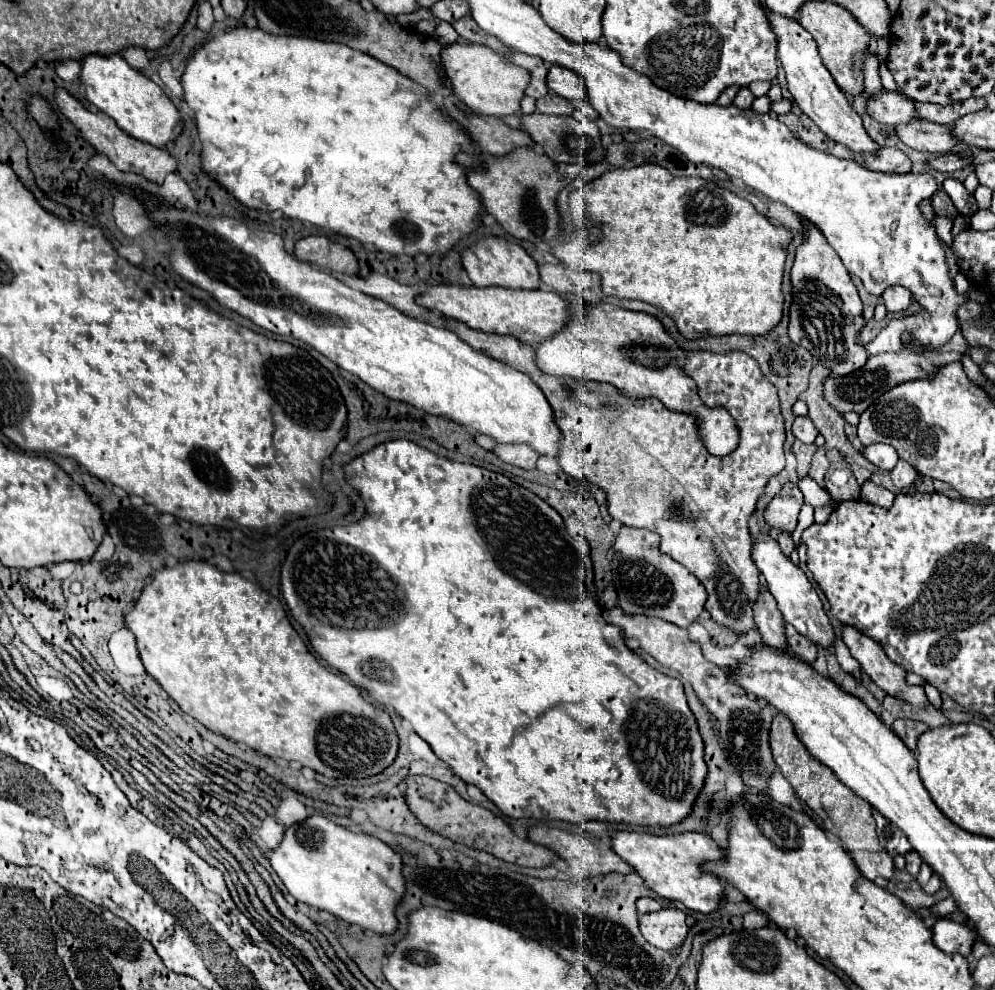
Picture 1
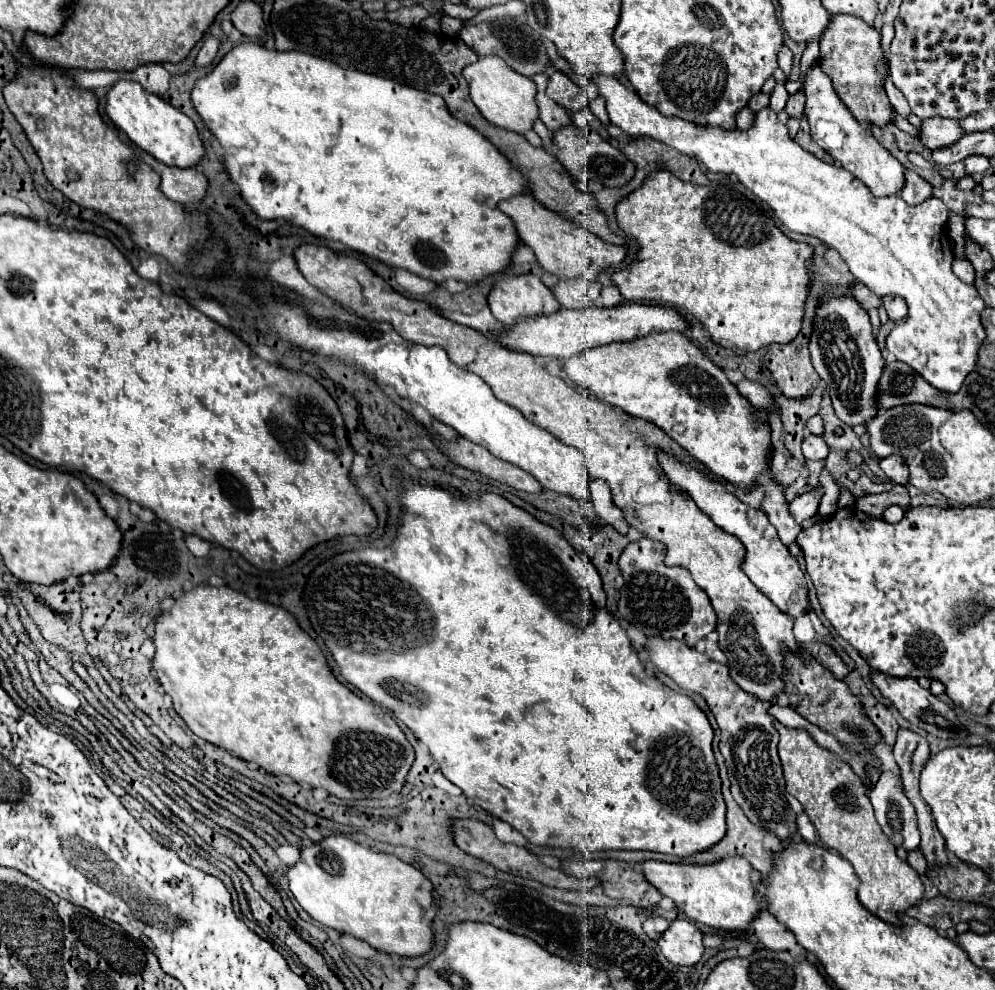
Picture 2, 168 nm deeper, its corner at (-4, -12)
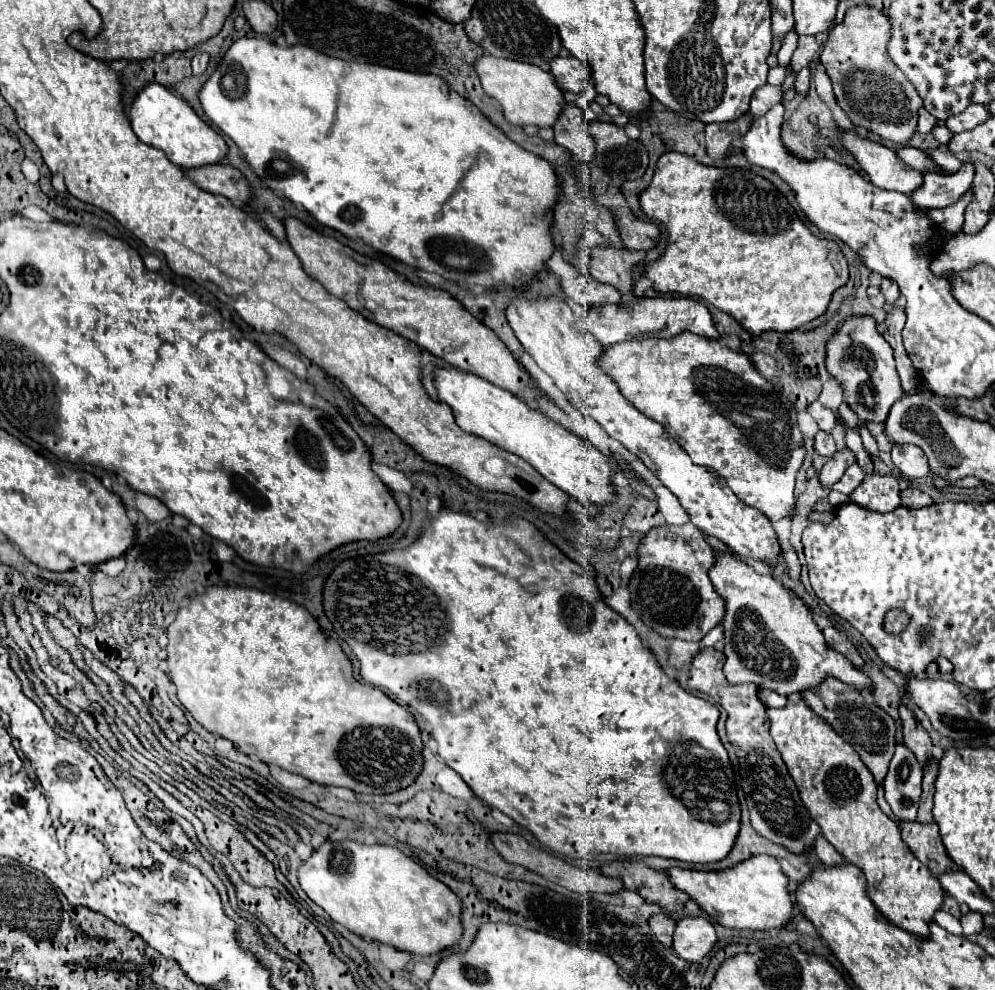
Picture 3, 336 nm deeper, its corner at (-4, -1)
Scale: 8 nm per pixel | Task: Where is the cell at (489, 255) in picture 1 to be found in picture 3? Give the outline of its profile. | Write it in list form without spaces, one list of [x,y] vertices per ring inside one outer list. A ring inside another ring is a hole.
[[[519,297],[507,309],[507,319],[525,351],[555,381],[555,385],[565,393],[571,405],[575,405],[583,415],[593,417],[613,439],[623,443],[635,457],[639,457],[679,499],[693,525],[697,525],[707,535],[715,535],[737,553],[745,555],[749,561],[777,561],[781,547],[771,521],[757,509],[743,505],[739,497],[735,497],[735,493],[727,489],[727,483],[723,481],[723,477],[719,477],[719,473],[695,465],[691,457],[679,447],[679,443],[667,437],[669,433],[663,429],[663,425],[659,425],[651,417],[645,417],[631,405],[631,401],[621,395],[615,381],[597,365],[605,347],[595,341],[595,337],[581,335],[581,331],[573,327],[575,319],[571,307],[565,301],[553,297],[529,301]]]

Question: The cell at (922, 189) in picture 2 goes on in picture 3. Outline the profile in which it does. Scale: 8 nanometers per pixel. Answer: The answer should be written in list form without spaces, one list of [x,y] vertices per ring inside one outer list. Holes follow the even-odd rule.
[[[963,163],[955,175],[939,175],[939,173],[925,173],[925,183],[913,193],[915,205],[919,209],[935,209],[947,207],[957,203],[971,187],[975,169],[969,163]]]

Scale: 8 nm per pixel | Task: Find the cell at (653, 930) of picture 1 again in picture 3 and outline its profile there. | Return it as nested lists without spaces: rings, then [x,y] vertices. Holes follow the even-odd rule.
[[[685,917],[675,927],[673,949],[689,963],[701,963],[701,959],[715,947],[715,927],[703,917]]]

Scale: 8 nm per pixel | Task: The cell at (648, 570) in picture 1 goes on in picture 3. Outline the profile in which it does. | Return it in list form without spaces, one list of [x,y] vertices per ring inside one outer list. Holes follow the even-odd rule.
[[[693,523],[675,527],[661,525],[651,529],[639,547],[639,565],[629,581],[631,607],[661,637],[701,641],[725,615],[725,601],[709,581],[715,553],[705,535]]]

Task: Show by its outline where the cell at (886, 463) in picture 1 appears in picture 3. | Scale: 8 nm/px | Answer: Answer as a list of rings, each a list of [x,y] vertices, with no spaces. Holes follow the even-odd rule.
[[[895,445],[891,451],[891,457],[893,457],[893,463],[899,467],[899,471],[909,479],[927,477],[931,473],[923,449],[915,445]]]

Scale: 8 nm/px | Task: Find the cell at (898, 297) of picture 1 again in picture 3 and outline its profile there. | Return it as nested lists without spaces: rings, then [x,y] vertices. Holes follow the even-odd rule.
[[[883,279],[881,281],[881,293],[885,295],[887,303],[895,303],[899,299],[899,287],[891,279]]]

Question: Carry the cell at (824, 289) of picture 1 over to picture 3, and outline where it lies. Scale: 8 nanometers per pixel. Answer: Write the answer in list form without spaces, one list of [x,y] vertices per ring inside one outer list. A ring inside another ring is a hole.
[[[851,317],[839,327],[827,343],[827,371],[841,383],[843,399],[861,419],[883,423],[891,405],[903,397],[893,349],[879,335],[873,317]]]

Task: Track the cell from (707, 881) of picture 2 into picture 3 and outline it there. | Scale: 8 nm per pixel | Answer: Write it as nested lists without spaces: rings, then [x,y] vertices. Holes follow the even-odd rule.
[[[757,855],[727,871],[691,871],[691,869],[669,869],[669,879],[693,901],[701,905],[719,925],[729,929],[753,929],[769,931],[781,929],[791,921],[793,901],[787,891],[789,879],[783,873],[775,857]]]

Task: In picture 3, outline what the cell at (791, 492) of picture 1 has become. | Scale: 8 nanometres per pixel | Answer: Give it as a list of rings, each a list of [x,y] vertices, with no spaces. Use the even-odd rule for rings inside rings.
[[[849,447],[837,451],[837,453],[825,463],[825,467],[821,469],[819,481],[821,481],[823,485],[831,487],[833,483],[837,483],[837,481],[843,477],[845,469],[847,469],[849,465],[853,465],[855,461],[857,461],[857,459],[855,459],[855,455],[853,455],[853,451],[851,451]]]

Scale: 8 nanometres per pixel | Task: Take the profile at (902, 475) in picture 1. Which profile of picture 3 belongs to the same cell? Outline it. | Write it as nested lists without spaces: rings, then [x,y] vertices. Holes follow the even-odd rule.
[[[907,487],[905,491],[901,491],[901,505],[905,505],[905,507],[927,507],[933,503],[935,503],[935,499],[931,499],[917,487]]]

